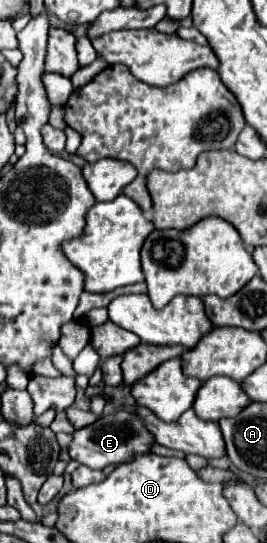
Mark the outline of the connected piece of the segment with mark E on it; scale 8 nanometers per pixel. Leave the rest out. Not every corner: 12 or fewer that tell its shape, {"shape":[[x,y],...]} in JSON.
{"shape":[[135,412],[75,430],[67,452],[103,470],[155,440]]}

